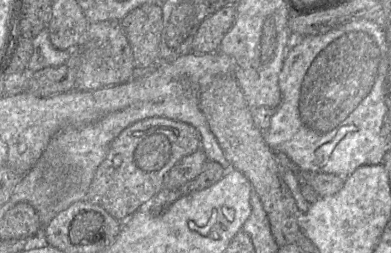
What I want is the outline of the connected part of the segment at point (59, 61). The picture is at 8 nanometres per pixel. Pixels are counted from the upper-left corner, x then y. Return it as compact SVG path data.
M48 28L43 29L32 39L33 53L27 66L28 73L34 73L47 67L57 67L65 64L69 50L61 50L53 46L49 38Z

